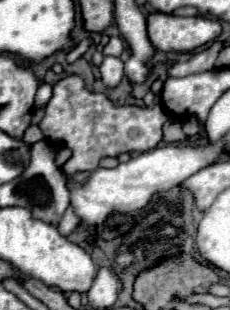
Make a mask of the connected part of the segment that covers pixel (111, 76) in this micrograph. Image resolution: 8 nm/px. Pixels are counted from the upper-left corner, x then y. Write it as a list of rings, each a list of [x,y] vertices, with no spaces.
[[[106,56],[102,66],[100,66],[100,74],[102,74],[102,82],[108,88],[114,88],[120,84],[120,80],[124,78],[124,64],[120,58],[116,56]]]

